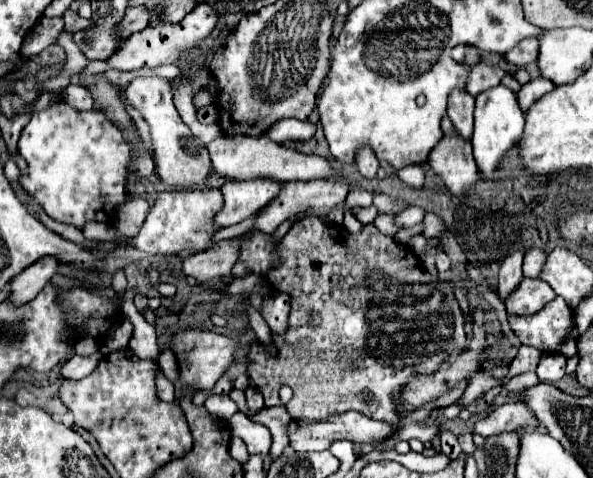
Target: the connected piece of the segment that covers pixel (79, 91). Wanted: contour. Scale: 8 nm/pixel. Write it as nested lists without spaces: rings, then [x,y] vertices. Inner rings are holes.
[[[69,85],[61,95],[63,95],[63,101],[67,105],[75,107],[77,111],[91,111],[93,109],[93,99],[83,85]]]

